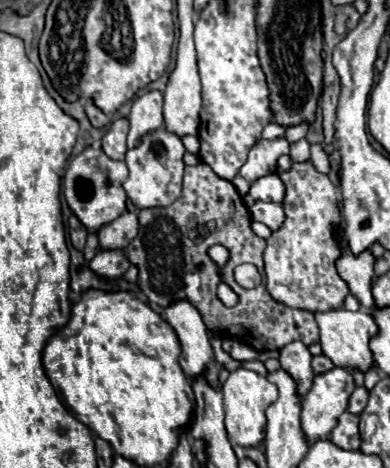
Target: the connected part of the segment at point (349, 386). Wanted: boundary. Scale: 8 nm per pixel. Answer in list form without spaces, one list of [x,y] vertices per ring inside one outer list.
[[[334,367],[326,373],[320,373],[314,377],[312,389],[302,399],[302,431],[308,439],[308,443],[314,443],[318,439],[328,439],[332,427],[336,425],[338,417],[348,407],[348,397],[354,391],[354,373],[348,367]]]

